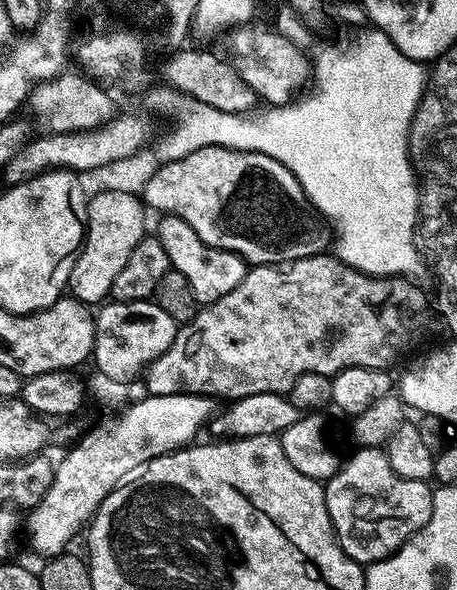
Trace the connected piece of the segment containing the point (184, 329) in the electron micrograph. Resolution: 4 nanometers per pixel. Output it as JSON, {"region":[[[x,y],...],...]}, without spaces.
{"region":[[[330,252],[283,266],[250,266],[244,280],[228,296],[205,303],[192,321],[179,325],[168,352],[144,372],[145,393],[200,394],[211,400],[237,400],[260,392],[289,395],[292,384],[308,372],[333,376],[344,368],[385,370],[429,336],[433,318],[436,314],[431,299],[429,302],[425,292],[406,276],[366,273]]]}

